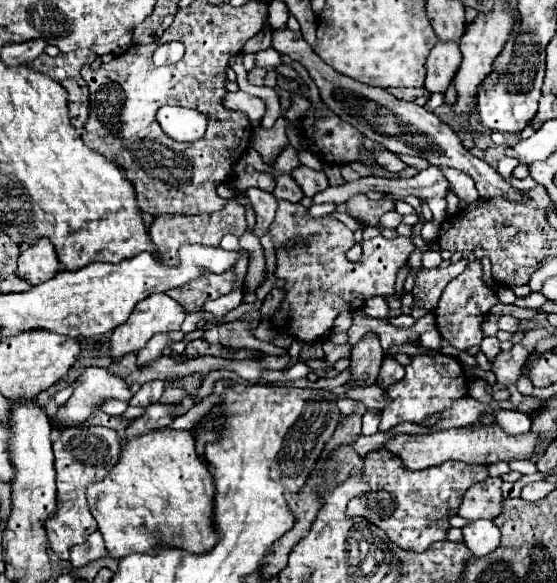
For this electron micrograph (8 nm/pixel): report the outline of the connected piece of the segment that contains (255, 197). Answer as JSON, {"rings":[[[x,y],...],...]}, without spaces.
{"rings":[[[249,189],[247,191],[251,203],[253,203],[253,211],[257,217],[257,225],[255,225],[255,235],[263,237],[269,231],[269,225],[275,219],[275,211],[277,211],[277,199],[263,191],[263,189]]]}

